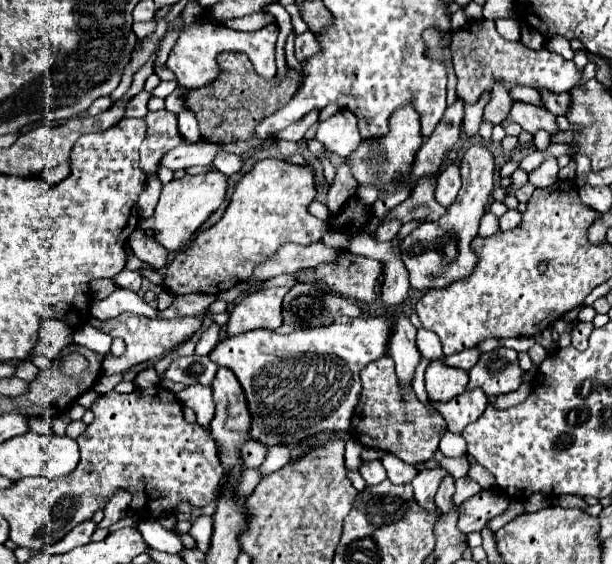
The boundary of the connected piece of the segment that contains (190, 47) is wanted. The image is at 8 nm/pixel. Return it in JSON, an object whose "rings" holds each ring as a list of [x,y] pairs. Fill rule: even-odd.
{"rings":[[[197,22],[187,26],[179,40],[175,42],[173,50],[169,52],[167,58],[167,68],[177,76],[179,86],[185,88],[203,88],[205,84],[211,84],[211,80],[217,80],[217,58],[221,52],[245,52],[255,68],[255,72],[265,78],[271,80],[275,76],[275,42],[277,42],[279,30],[255,30],[255,32],[237,32],[237,30],[229,30],[223,24],[209,24],[205,22]]]}

